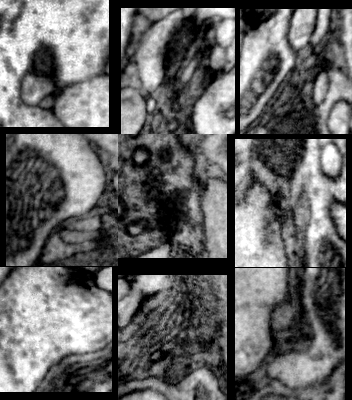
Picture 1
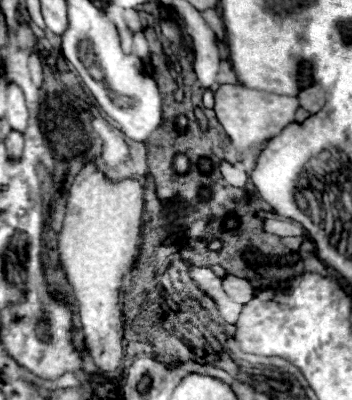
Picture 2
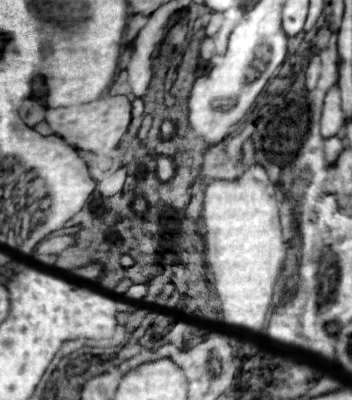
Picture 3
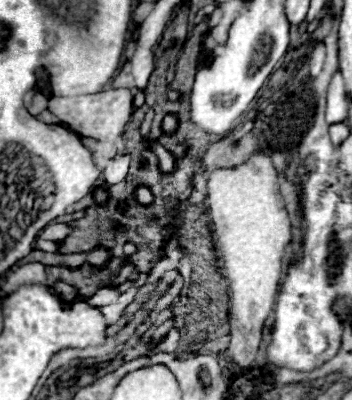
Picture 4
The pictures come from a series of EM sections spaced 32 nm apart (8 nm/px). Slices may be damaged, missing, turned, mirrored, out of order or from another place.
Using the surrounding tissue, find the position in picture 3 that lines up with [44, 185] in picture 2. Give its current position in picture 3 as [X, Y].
[301, 197]

